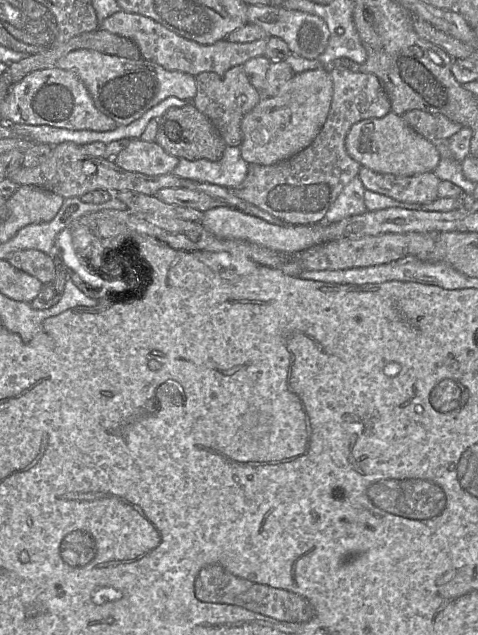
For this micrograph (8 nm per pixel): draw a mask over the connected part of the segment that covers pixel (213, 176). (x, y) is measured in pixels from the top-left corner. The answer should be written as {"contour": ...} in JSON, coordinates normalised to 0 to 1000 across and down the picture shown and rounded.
{"contour":[[[475,230],[456,254],[374,249],[360,272],[383,282],[492,296],[510,285],[519,266],[519,257],[504,246],[502,230]]]}

